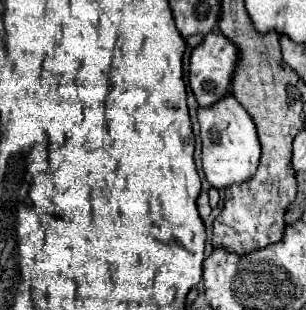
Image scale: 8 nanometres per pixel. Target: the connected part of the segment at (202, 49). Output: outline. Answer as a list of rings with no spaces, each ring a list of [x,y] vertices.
[[[209,33],[203,37],[203,41],[191,51],[189,57],[189,85],[191,91],[199,103],[199,107],[213,105],[225,93],[231,91],[231,77],[235,71],[235,61],[239,57],[239,51],[231,47],[231,41],[227,41],[221,33]]]

